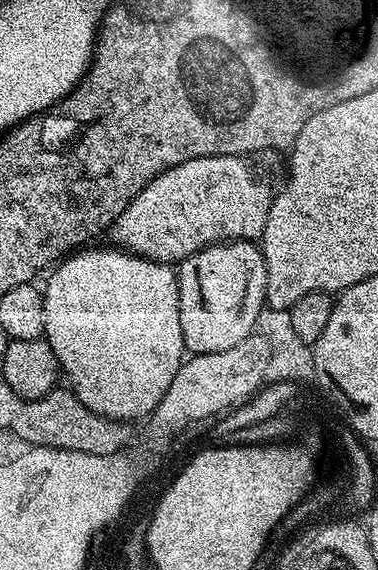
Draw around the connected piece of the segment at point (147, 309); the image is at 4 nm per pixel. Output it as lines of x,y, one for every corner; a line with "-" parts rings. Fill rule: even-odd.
108,245
105,251
100,247
94,248
93,251
88,250
77,250
51,268
52,276
49,277
48,284
43,284
42,287
45,307
44,335
51,349
54,349
54,356
60,363
61,372
65,376
68,374
68,379
72,382
70,384
72,394
78,397
78,401
82,401
86,405
86,409
107,419
127,420
131,417
136,420
142,418
143,415
151,416
155,412
156,406
162,401
162,397
166,397
166,389
170,389
170,381
174,381
174,373
178,373
181,363
186,358
186,348
182,337
182,317
179,315
180,281
177,272
174,270
173,264
157,263
154,259
143,259
140,255
133,255
112,245

